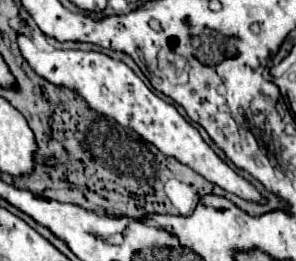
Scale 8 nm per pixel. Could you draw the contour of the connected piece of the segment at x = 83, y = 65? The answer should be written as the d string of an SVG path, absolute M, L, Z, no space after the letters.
M17 32L17 44L19 50L23 54L23 58L29 62L29 66L33 68L33 72L41 78L45 78L47 82L55 84L55 86L65 86L69 90L73 90L75 94L79 94L89 108L93 108L95 112L117 120L119 124L133 128L139 136L143 136L143 140L155 144L165 156L173 156L177 158L181 164L193 168L197 174L201 174L205 180L217 184L219 188L237 194L243 200L253 200L259 204L265 204L265 198L261 196L261 192L247 182L245 178L241 178L233 168L229 168L215 152L213 148L201 138L199 130L195 126L191 126L173 104L165 102L163 98L159 98L157 94L153 94L145 82L123 62L113 60L101 52L83 52L83 50L39 50L37 46L33 46L31 38L27 38L25 34Z

